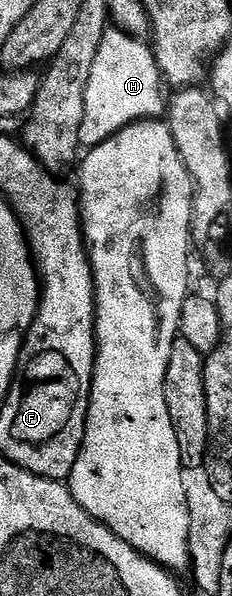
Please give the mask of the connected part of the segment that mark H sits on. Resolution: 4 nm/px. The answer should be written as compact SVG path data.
M117 28L107 29L104 40L100 40L92 72L88 75L88 88L84 92L84 118L78 137L83 147L99 146L132 122L163 117L168 106L167 99L162 99L164 79L158 71L153 49L142 42L145 41L141 37Z

